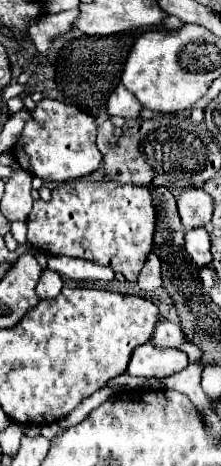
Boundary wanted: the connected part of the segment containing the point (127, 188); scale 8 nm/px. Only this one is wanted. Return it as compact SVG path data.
M73 179L59 183L51 191L51 199L37 199L33 211L27 217L27 241L47 255L67 255L77 259L87 259L97 265L107 265L115 273L121 273L127 281L135 281L147 253L153 249L153 229L155 229L155 207L147 187L137 185L117 185L113 181L91 181Z

